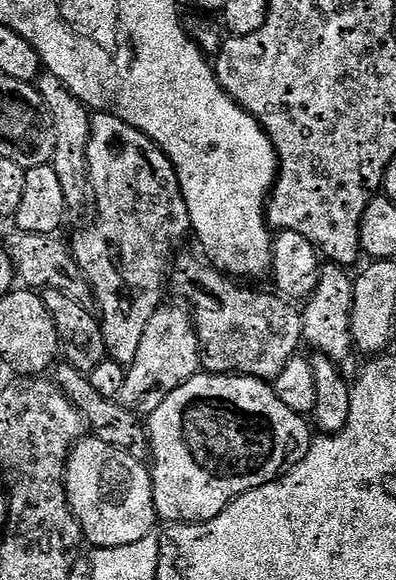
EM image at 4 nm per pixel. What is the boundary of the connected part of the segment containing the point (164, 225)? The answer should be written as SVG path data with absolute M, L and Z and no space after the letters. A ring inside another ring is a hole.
M109 112L96 113L89 121L85 167L91 200L93 196L97 203L97 213L82 232L74 234L71 251L82 274L93 288L108 359L128 366L135 362L135 354L139 354L139 344L152 315L162 307L161 295L165 292L165 271L169 268L169 259L185 239L190 239L189 211L179 186L177 171L173 169L164 150L154 140L127 126L127 122L115 118Z

